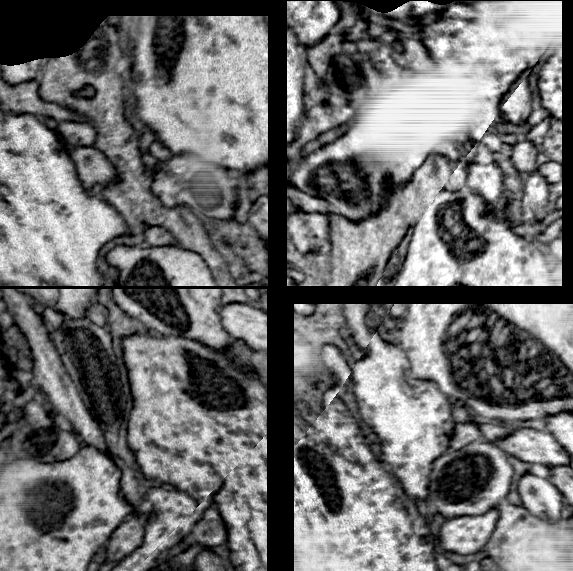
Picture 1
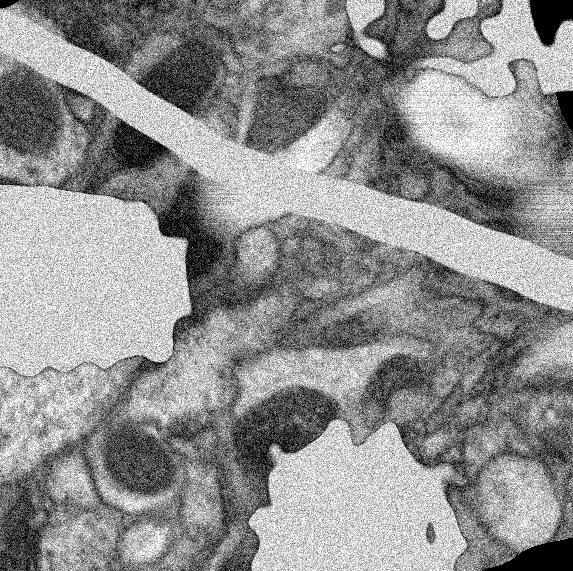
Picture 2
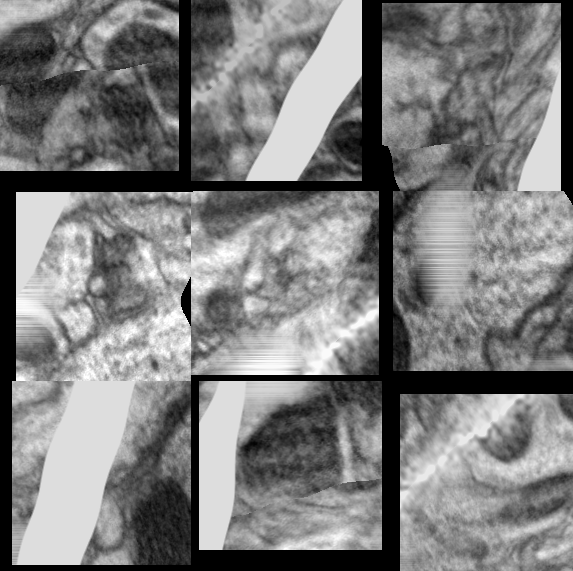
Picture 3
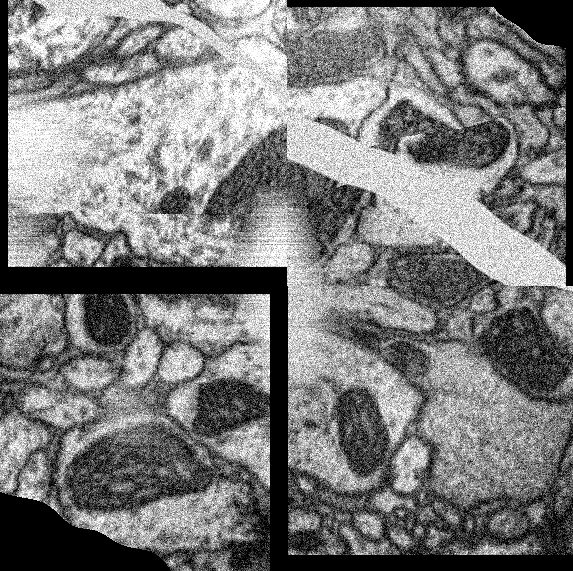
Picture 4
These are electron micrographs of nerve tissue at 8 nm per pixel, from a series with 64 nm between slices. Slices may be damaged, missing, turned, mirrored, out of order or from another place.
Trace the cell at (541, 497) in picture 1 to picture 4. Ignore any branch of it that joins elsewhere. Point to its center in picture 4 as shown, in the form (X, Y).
(90, 372)

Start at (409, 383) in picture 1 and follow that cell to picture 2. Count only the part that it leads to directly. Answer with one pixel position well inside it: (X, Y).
(194, 375)

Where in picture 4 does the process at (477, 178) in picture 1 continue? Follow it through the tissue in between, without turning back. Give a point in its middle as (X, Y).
(409, 468)

